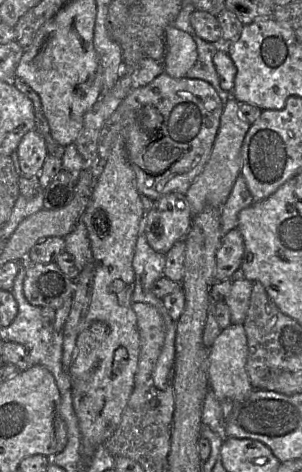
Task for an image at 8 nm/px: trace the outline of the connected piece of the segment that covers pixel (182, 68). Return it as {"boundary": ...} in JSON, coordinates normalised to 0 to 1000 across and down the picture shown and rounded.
{"boundary":[[[560,53],[543,70],[543,153],[579,167],[606,165],[652,125],[652,100],[636,78]]]}

